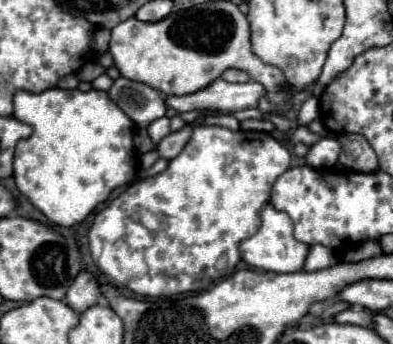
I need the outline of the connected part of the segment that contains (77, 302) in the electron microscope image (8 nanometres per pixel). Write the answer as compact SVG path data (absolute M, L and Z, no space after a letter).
M81 271L77 279L71 283L71 287L67 289L65 303L75 313L83 313L87 307L97 303L97 297L99 297L99 281L91 273Z

